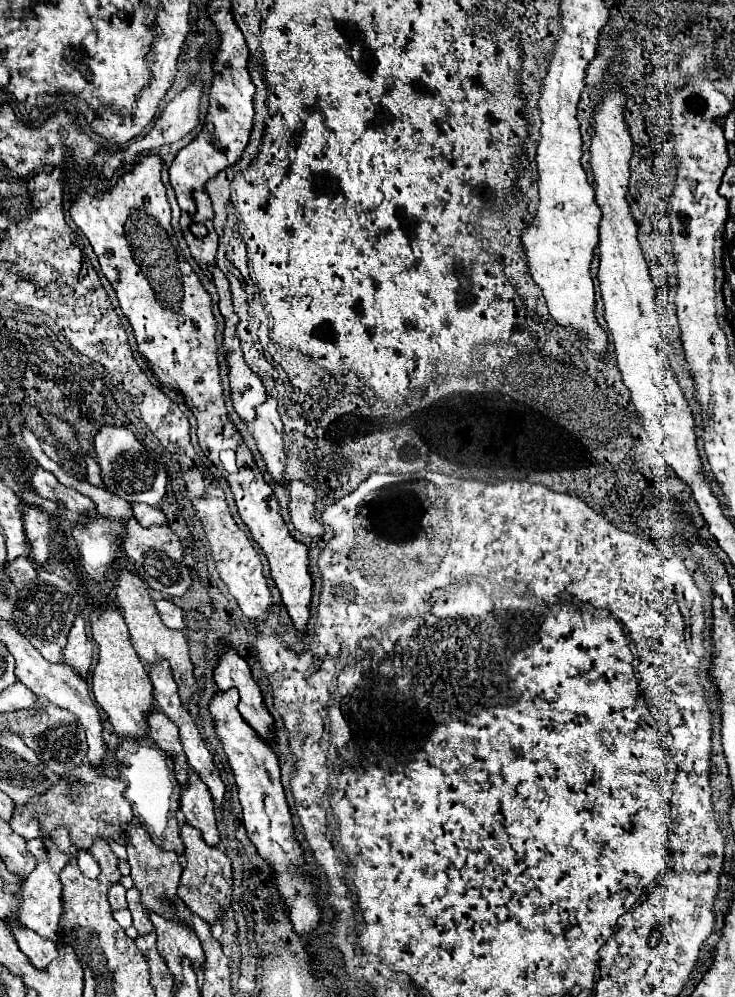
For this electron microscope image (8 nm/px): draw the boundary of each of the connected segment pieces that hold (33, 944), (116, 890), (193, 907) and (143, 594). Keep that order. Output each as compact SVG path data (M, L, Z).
M11 926L11 932L35 968L47 968L47 964L57 958L57 944L53 940L41 938L25 926Z
M113 884L109 888L109 902L111 902L111 908L113 910L119 910L119 908L125 908L127 906L127 900L125 900L125 888L121 884Z
M189 824L181 828L181 836L185 842L185 868L181 874L177 896L185 902L191 914L197 914L207 924L215 924L231 908L231 898L233 898L231 860L217 846L207 846L201 840L201 832L191 828Z
M123 570L117 578L117 586L115 586L115 594L117 594L117 602L123 608L123 616L125 622L129 626L129 634L131 634L131 642L141 658L141 662L145 664L145 668L149 668L151 664L157 664L161 660L167 660L173 672L173 678L179 686L179 696L181 702L187 706L193 698L193 694L197 692L197 680L193 676L193 664L189 660L189 646L187 646L187 638L181 632L175 632L171 628L167 628L163 624L163 620L159 620L159 612L149 592L147 585L141 578L133 576L131 572Z

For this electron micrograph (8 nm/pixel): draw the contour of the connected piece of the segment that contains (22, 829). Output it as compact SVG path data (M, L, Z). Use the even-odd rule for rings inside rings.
M83 764L69 774L61 776L61 782L47 790L41 796L35 796L23 810L15 808L15 816L11 818L11 828L23 838L49 838L53 828L65 826L69 830L71 842L79 848L91 848L93 840L115 840L127 846L125 828L135 820L131 806L123 798L125 782L109 776L101 776L91 766Z

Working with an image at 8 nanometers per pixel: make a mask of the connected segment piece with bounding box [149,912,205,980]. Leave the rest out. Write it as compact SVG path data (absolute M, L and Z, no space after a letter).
M153 912L149 914L149 918L157 930L157 950L165 958L171 974L177 980L179 980L179 968L183 958L191 960L193 968L203 970L205 954L199 944L199 938L189 926L183 926L181 922L175 922L175 920L167 920Z

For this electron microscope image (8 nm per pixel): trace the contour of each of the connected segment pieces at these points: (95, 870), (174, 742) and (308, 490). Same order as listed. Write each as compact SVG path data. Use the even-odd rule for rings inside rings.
M77 850L77 866L79 870L89 876L89 878L97 878L101 868L99 868L99 862L91 856L89 850Z
M159 710L151 712L147 716L149 722L149 738L171 756L171 760L175 762L175 778L179 780L179 784L185 788L189 784L189 766L187 766L187 756L183 752L181 740L179 740L179 728Z
M293 480L289 484L289 510L291 510L291 522L295 526L295 530L299 530L301 534L313 536L313 538L323 538L325 528L323 524L317 520L317 510L315 510L315 500L317 500L317 492L313 486L301 482L301 480Z

